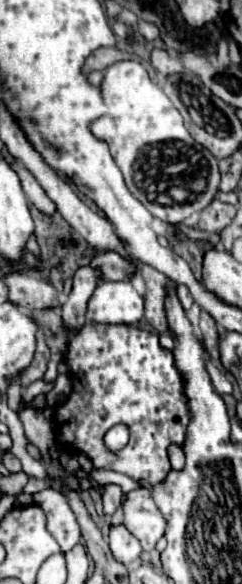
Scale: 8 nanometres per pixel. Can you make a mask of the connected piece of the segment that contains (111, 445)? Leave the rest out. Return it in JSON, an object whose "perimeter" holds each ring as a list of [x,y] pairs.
{"perimeter":[[[117,425],[117,427],[113,427],[113,429],[109,429],[105,433],[105,439],[103,441],[105,441],[105,447],[109,451],[119,451],[129,441],[129,429],[125,425]]]}

